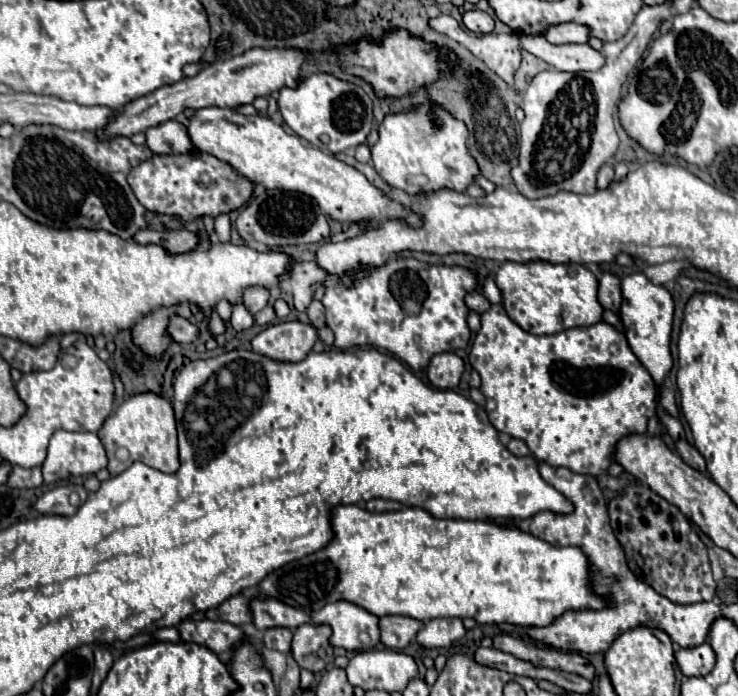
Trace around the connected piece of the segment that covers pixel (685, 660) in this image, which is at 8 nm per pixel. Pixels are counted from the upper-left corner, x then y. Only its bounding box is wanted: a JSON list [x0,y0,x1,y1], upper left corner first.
[674,644,716,676]

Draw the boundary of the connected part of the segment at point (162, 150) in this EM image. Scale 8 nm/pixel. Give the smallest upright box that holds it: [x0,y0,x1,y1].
[144,120,194,154]

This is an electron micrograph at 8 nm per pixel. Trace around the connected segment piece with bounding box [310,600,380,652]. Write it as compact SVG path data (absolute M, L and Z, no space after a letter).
M334 602L326 604L324 608L310 614L312 624L328 624L332 628L330 644L334 648L344 648L350 652L358 652L364 646L358 640L360 632L368 632L372 644L378 642L378 618L366 612L364 608L358 608L350 602Z

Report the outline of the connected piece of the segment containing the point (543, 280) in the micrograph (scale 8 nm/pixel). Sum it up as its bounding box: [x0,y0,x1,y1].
[496,262,602,334]

